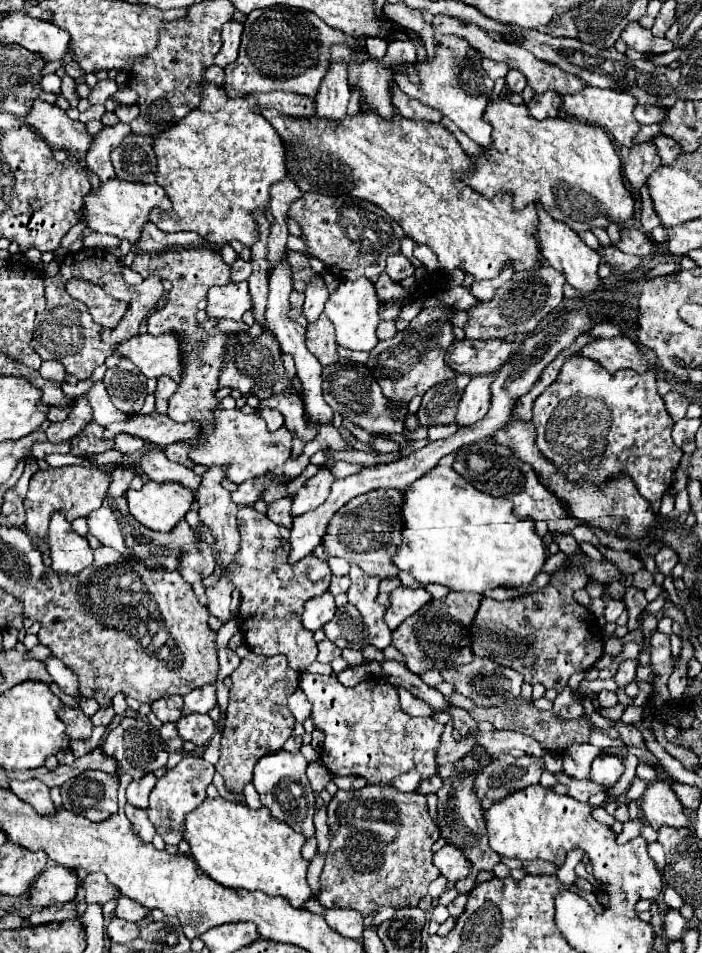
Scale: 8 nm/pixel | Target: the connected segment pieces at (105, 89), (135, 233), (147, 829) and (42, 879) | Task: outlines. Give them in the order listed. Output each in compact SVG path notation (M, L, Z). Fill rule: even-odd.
M110 78L105 80L99 80L98 83L92 88L92 94L88 98L90 104L104 104L108 96L112 96L114 92L117 92L118 84ZM106 84L106 86L104 86Z
M112 178L100 186L98 192L88 192L82 206L82 216L88 222L88 228L102 234L112 234L118 238L126 238L130 244L140 240L140 232L144 224L148 224L148 214L152 208L162 208L164 212L170 210L170 200L162 186L158 184L136 184Z
M126 804L124 810L126 810L126 816L128 816L128 820L132 822L132 828L136 830L136 834L138 834L144 842L152 842L152 836L156 834L156 830L154 830L150 818L146 816L146 812L140 810L140 808L134 808L132 804Z
M50 866L32 884L30 904L34 908L46 908L46 906L54 906L54 904L72 902L76 896L78 882L80 880L72 868Z

